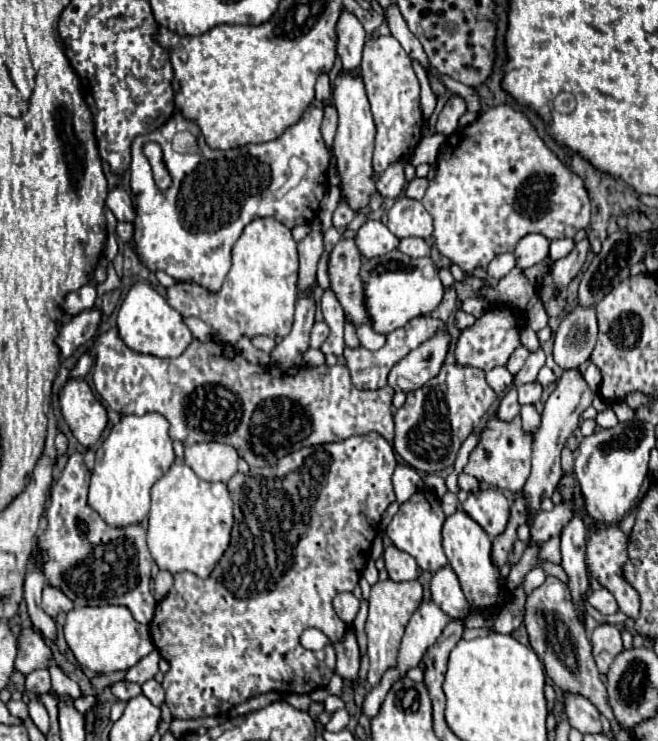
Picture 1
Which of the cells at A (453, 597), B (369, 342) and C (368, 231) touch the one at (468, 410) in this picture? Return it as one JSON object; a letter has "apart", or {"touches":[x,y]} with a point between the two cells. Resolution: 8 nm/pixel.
{"A":"apart","B":"apart","C":"apart"}

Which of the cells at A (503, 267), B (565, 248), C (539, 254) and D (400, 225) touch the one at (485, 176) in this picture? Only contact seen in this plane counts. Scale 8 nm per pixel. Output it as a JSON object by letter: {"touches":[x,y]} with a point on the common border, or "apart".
{"A":{"touches":[496,257]},"B":{"touches":[561,238]},"C":{"touches":[531,233]},"D":{"touches":[431,217]}}

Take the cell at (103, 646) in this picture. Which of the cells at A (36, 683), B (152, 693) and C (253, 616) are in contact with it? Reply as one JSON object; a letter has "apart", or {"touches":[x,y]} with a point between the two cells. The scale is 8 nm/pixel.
{"A":"apart","B":"apart","C":{"touches":[151,637]}}

